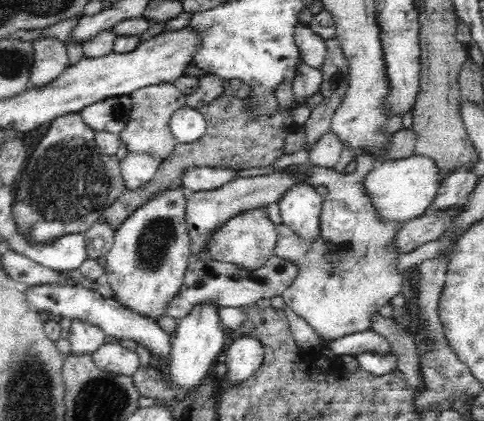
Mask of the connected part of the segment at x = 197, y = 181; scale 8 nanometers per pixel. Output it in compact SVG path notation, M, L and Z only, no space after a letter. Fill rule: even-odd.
M222 167L189 168L182 177L182 186L190 192L212 191L231 182L237 176L237 169Z

